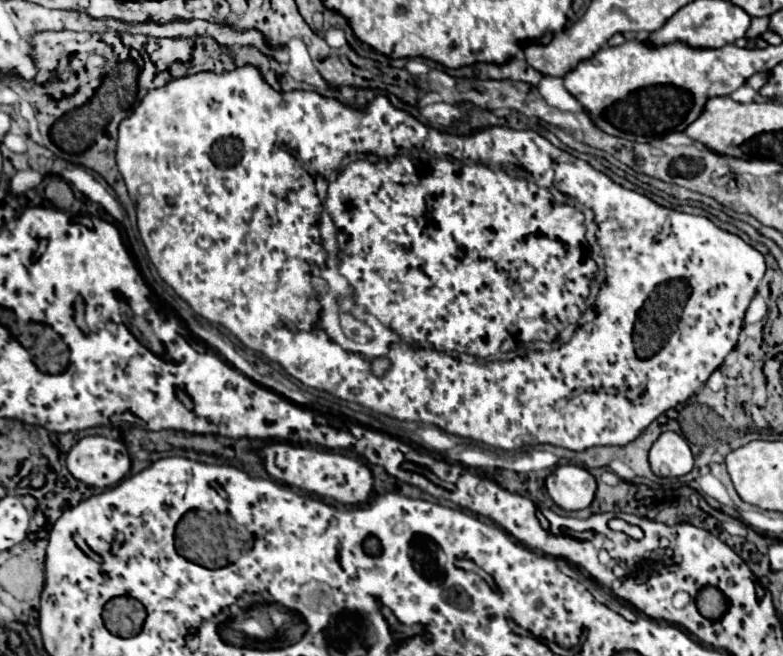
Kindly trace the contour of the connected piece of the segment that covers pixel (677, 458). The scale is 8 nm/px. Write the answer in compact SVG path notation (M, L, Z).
M673 431L661 433L649 453L649 465L659 477L681 477L693 469L689 443Z

